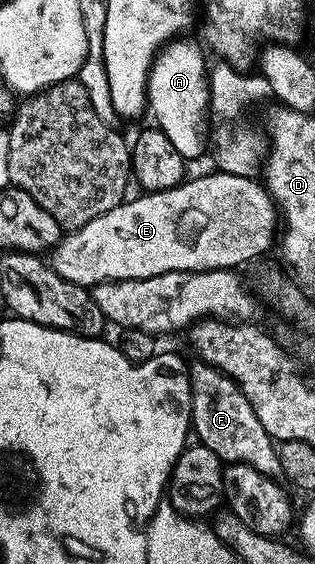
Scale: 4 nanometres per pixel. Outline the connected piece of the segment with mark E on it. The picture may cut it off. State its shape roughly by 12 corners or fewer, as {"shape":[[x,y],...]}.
{"shape":[[209,171],[60,236],[84,287],[238,270],[281,214],[254,176]]}

